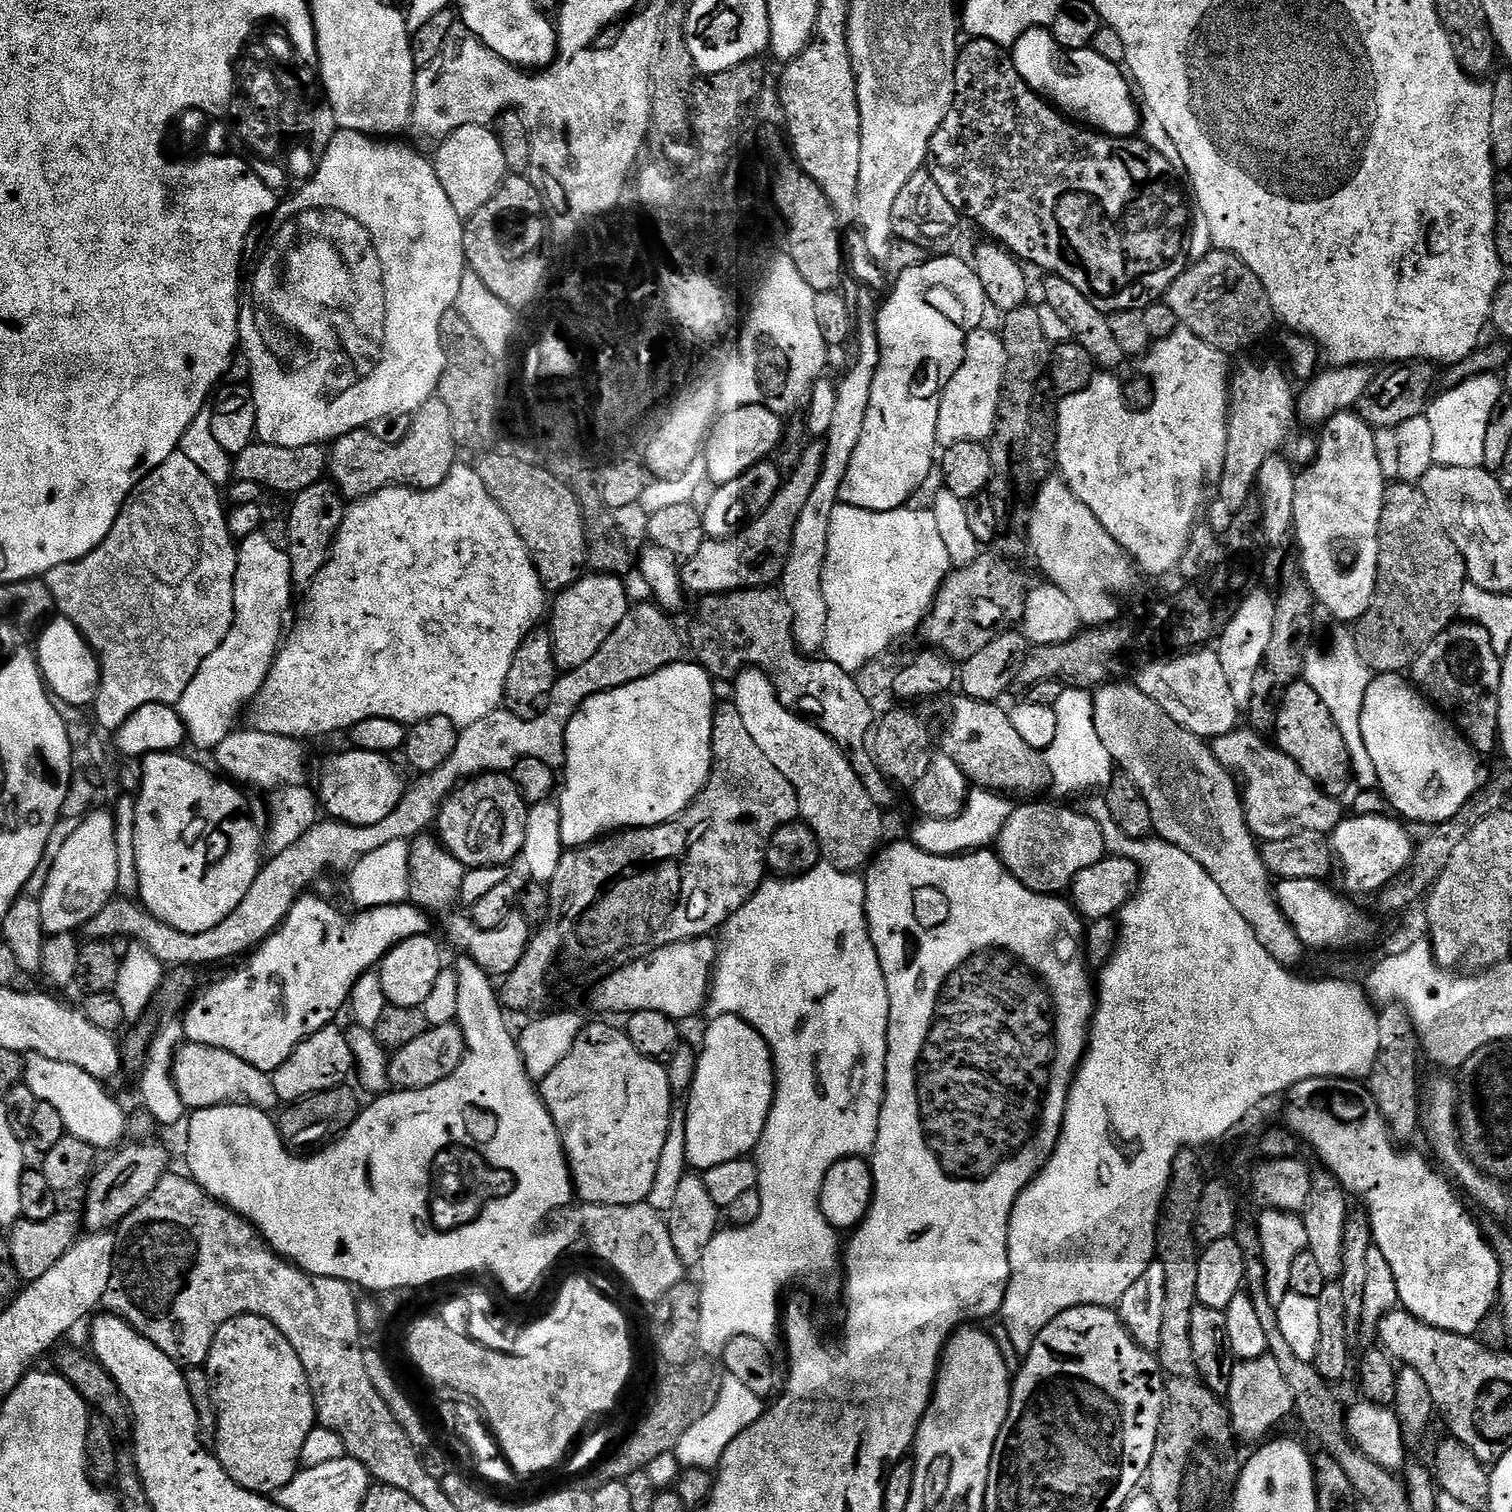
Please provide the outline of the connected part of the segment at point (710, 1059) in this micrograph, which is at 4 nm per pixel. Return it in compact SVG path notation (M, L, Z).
M713 1016L707 1022L704 1049L699 1049L692 1091L686 1096L688 1117L682 1120L686 1130L685 1158L696 1170L743 1160L755 1153L778 1096L774 1052L772 1056L766 1037L737 1016Z

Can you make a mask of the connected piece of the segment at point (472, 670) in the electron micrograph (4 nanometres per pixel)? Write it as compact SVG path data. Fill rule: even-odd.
M457 466L450 470L450 474L438 486L433 488L419 489L406 488L403 486L393 486L383 488L373 494L373 496L365 496L363 500L357 500L347 505L344 513L344 521L338 530L336 540L333 542L328 553L328 560L322 566L322 570L312 580L312 585L306 589L304 600L304 609L300 612L300 621L296 625L291 625L290 631L287 633L286 639L281 643L280 650L276 654L276 660L272 663L270 674L266 678L266 682L262 686L262 690L252 700L250 712L252 711L251 727L257 728L259 732L266 734L278 734L279 736L294 736L297 738L305 738L304 736L328 736L331 732L347 733L358 722L366 722L366 718L386 718L387 720L397 720L399 724L411 726L417 724L419 720L426 718L434 718L441 716L442 718L450 718L450 722L456 724L457 729L463 729L470 726L471 723L478 722L480 718L486 718L492 712L497 711L504 703L504 687L506 686L506 674L510 674L510 662L514 662L514 654L518 654L518 646L522 646L522 642L528 637L528 633L537 627L536 624L540 620L540 615L545 615L546 600L544 604L544 596L546 597L546 589L540 582L540 576L536 573L536 568L532 565L532 553L528 547L522 542L522 538L518 538L518 530L514 530L514 526L510 526L510 518L506 518L506 514L502 514L502 506L498 506L498 502L494 502L494 498L490 498L490 494L486 490L486 486L482 486L482 478L478 478L475 467Z

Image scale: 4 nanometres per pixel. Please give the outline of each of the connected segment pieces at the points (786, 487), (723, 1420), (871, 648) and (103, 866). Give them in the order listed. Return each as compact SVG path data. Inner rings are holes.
M809 442L802 450L802 458L798 458L798 466L781 483L780 489L774 494L773 500L760 516L747 523L740 531L728 539L705 539L702 546L698 546L698 554L694 554L689 560L683 561L680 568L681 585L689 593L715 594L717 592L740 592L743 588L766 588L775 585L784 573L784 567L790 554L790 546L794 542L794 526L798 526L798 518L814 491L814 485L822 475L822 466L826 458L826 450L823 443Z
M725 1375L724 1381L720 1384L720 1389L716 1392L716 1401L708 1408L705 1416L697 1415L692 1421L692 1425L688 1427L682 1434L682 1438L676 1443L674 1456L681 1460L684 1468L702 1468L709 1462L708 1452L716 1452L722 1454L726 1450L726 1446L730 1446L730 1442L736 1437L736 1433L746 1430L754 1422L758 1422L758 1418L763 1416L766 1411L765 1401L758 1394L750 1394L750 1390L746 1390L746 1386L742 1386L742 1382L738 1382L733 1376Z
M837 504L830 518L830 538L822 574L822 594L826 598L826 638L822 649L827 659L853 674L869 661L883 657L895 640L915 633L923 624L940 583L953 571L951 556L938 534L934 514L927 507L905 506L889 512L871 512L849 504Z
M111 811L88 812L77 823L70 838L58 850L53 868L46 878L45 888L38 897L42 910L42 926L48 936L83 929L117 895L118 842L116 818Z

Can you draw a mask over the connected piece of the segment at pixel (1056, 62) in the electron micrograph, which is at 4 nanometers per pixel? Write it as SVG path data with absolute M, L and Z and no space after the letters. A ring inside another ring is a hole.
M1034 26L1030 30L1026 30L1026 34L1022 34L1022 38L1018 38L1016 43L1011 45L1010 55L1018 74L1022 74L1022 78L1039 96L1051 102L1059 111L1075 118L1081 125L1110 136L1132 138L1137 135L1138 129L1141 127L1142 112L1141 109L1136 109L1136 104L1132 101L1134 88L1129 77L1117 65L1106 62L1106 58L1102 58L1098 53L1092 51L1091 47L1071 52L1069 48L1058 46L1058 42L1047 27Z

